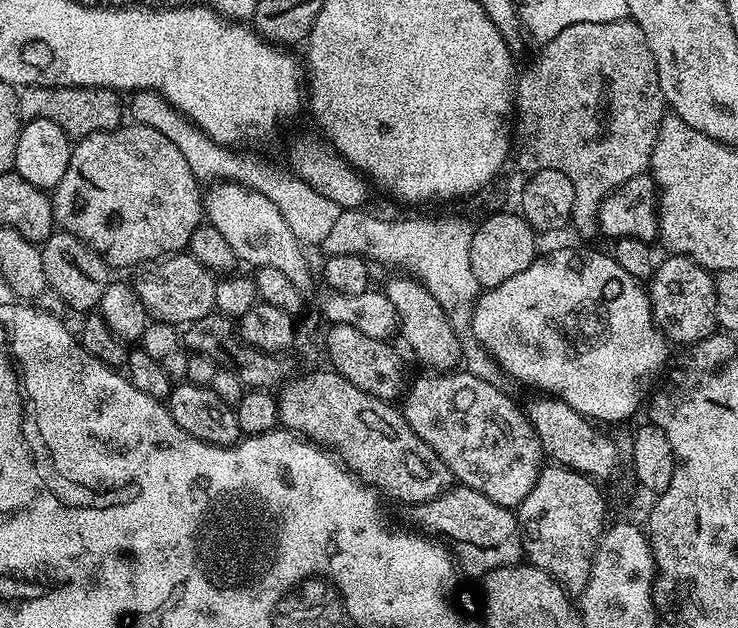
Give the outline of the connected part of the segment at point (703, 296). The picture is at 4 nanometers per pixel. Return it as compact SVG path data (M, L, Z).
M668 254L657 263L656 273L647 285L648 301L652 303L652 317L656 325L673 345L687 346L697 344L702 338L713 335L717 331L716 322L716 276L709 269L703 268L698 262L694 262L688 256Z

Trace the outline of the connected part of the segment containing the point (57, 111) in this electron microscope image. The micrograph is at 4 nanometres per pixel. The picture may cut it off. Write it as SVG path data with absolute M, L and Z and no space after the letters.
M24 86L19 89L21 121L27 122L46 118L58 122L69 137L88 136L91 132L113 132L121 127L126 116L126 108L120 105L121 97L110 88L43 88L42 86Z

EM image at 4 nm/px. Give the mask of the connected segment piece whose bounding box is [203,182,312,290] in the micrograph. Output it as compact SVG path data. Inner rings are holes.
M216 182L209 188L212 189L209 192L207 189L203 193L204 216L207 223L212 224L214 230L218 230L218 234L222 234L222 238L226 238L230 250L234 250L237 261L241 265L252 264L253 269L282 270L282 274L286 274L286 278L290 278L290 282L294 282L294 286L298 286L301 290L308 290L312 284L312 276L308 273L308 260L304 257L305 249L300 241L294 238L294 230L290 230L290 226L286 226L286 218L282 218L282 210L278 210L278 206L274 202L270 202L270 198L266 198L261 192L256 192L252 188L247 188L245 184Z

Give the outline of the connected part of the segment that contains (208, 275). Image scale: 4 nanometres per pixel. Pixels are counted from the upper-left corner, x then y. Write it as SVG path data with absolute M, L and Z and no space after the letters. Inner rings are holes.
M187 254L161 256L159 260L149 260L135 269L134 287L142 306L146 306L153 321L187 326L206 318L216 307L217 277L211 268L202 266L194 257Z

